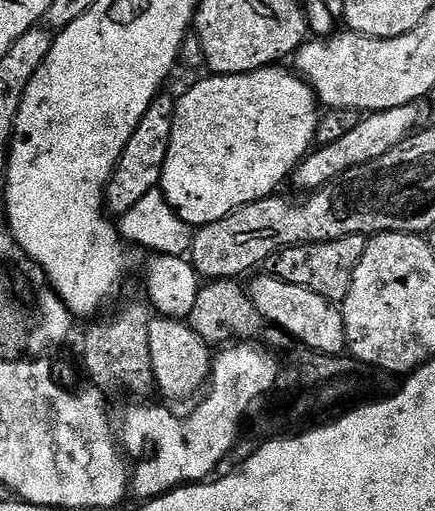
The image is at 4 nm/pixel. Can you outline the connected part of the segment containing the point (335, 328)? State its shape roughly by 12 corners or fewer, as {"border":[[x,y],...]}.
{"border":[[272,275],[248,282],[261,317],[324,356],[348,348],[340,308]]}

